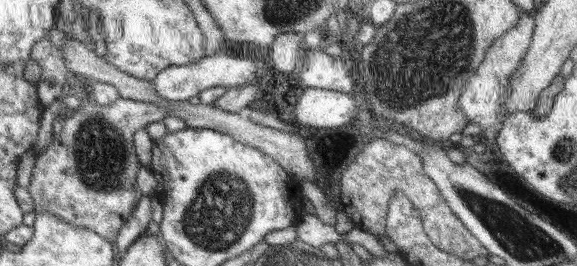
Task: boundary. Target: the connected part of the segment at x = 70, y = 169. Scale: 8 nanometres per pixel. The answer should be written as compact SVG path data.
M73 72L67 74L69 90L81 104L61 120L61 132L53 134L53 142L35 154L27 190L35 204L33 212L51 212L67 224L97 232L99 238L113 244L143 196L135 184L139 170L135 132L147 124L161 122L169 112L149 102L125 98L101 106L91 100L83 82Z

